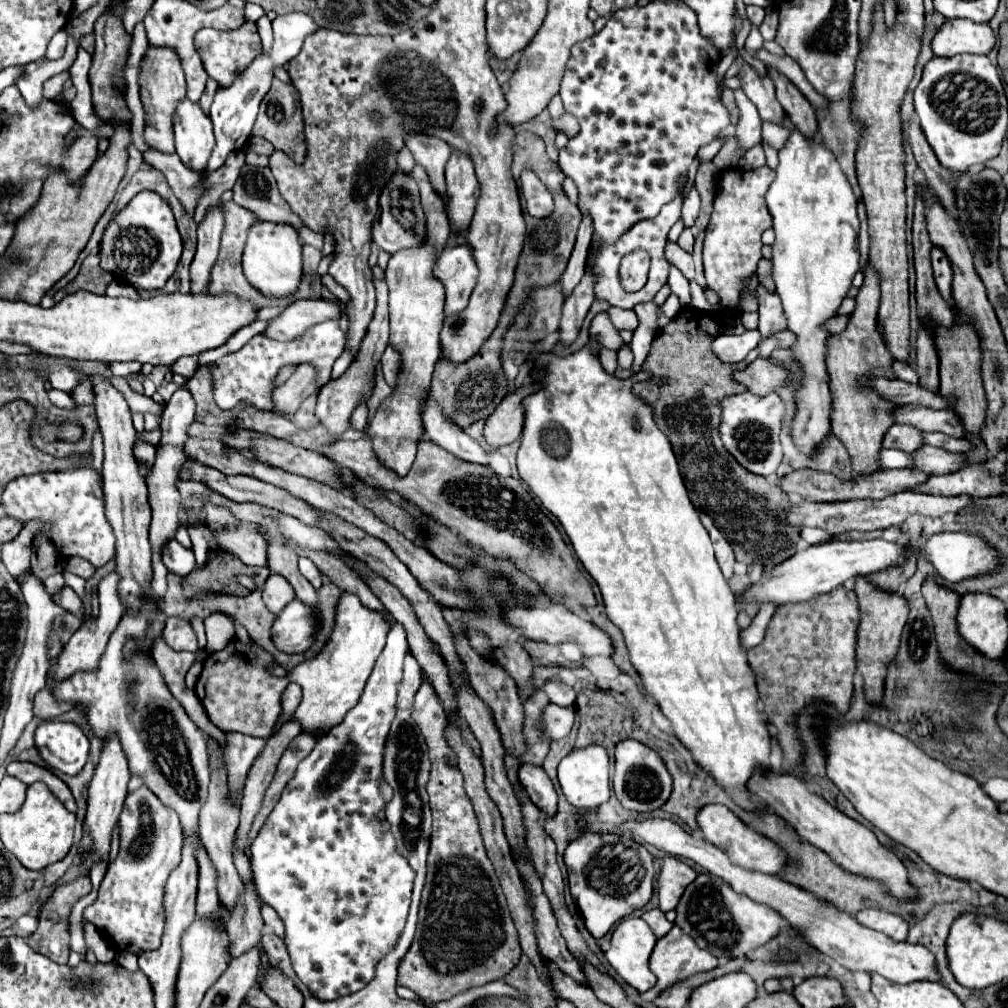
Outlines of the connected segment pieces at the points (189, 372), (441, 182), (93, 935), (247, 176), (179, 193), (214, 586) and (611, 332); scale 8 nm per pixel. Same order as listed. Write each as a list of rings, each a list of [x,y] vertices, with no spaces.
[[[183,357],[183,359],[179,359],[179,361],[173,365],[173,371],[179,373],[179,375],[185,375],[185,377],[193,377],[195,371],[199,369],[199,365],[197,365],[195,359],[197,359],[197,357]]]
[[[413,135],[407,139],[407,149],[411,151],[415,163],[427,171],[437,195],[441,195],[443,203],[447,203],[445,177],[443,177],[445,163],[451,155],[451,149],[447,147],[447,143],[427,135]]]
[[[83,921],[83,933],[85,933],[85,943],[95,953],[97,961],[107,963],[107,961],[113,961],[115,959],[115,951],[111,949],[109,941],[91,923]]]
[[[245,165],[233,187],[233,201],[249,209],[261,221],[291,223],[293,227],[301,227],[301,219],[279,195],[271,169]]]
[[[156,149],[145,153],[145,161],[155,169],[163,171],[169,187],[175,191],[175,197],[181,201],[185,211],[193,217],[199,197],[207,191],[205,185],[199,183],[200,175],[181,163],[179,156],[174,153],[164,154]]]
[[[211,553],[211,561],[203,569],[191,571],[183,577],[183,597],[193,599],[199,593],[223,593],[223,595],[247,595],[249,591],[241,587],[235,577],[247,575],[253,577],[256,588],[262,590],[263,583],[269,577],[267,567],[249,567],[229,553]]]
[[[599,313],[593,319],[589,333],[591,333],[591,339],[599,341],[603,347],[607,347],[611,351],[619,351],[621,347],[625,347],[625,341],[621,339],[619,331],[611,325],[611,321],[609,321],[609,317],[605,313]]]

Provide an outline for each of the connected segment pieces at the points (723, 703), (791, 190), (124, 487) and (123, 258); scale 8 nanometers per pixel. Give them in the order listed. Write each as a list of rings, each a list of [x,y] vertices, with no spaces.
[[[583,347],[581,351],[573,353],[571,357],[555,357],[551,353],[543,353],[537,361],[537,367],[545,367],[547,375],[541,379],[543,389],[537,391],[535,395],[529,395],[523,401],[525,429],[523,429],[521,447],[519,447],[519,453],[517,453],[517,467],[519,467],[521,479],[541,499],[543,507],[549,509],[559,519],[559,523],[563,525],[567,537],[571,539],[571,545],[573,545],[579,561],[583,563],[585,571],[599,585],[601,595],[603,595],[603,603],[605,603],[605,613],[611,619],[611,623],[615,623],[621,629],[621,633],[625,637],[625,643],[627,643],[629,657],[631,657],[631,665],[639,673],[639,677],[643,681],[643,689],[647,691],[647,695],[655,699],[655,703],[659,705],[663,715],[669,719],[675,737],[693,755],[693,761],[709,777],[713,777],[715,783],[719,783],[727,791],[727,795],[731,795],[733,803],[737,801],[737,805],[741,809],[751,811],[751,813],[765,813],[767,805],[763,805],[759,801],[753,801],[753,797],[747,789],[747,781],[755,775],[757,769],[765,771],[765,773],[771,771],[769,755],[771,755],[771,745],[773,745],[773,733],[769,731],[769,723],[757,707],[757,701],[759,701],[757,679],[759,679],[759,675],[751,669],[751,665],[747,661],[747,655],[743,653],[743,645],[741,645],[741,639],[739,639],[741,627],[737,625],[735,595],[733,595],[729,583],[725,581],[717,561],[715,561],[711,539],[709,539],[705,527],[701,525],[695,507],[689,501],[689,495],[687,495],[687,489],[683,485],[683,479],[681,479],[671,443],[667,443],[667,437],[657,429],[657,425],[653,421],[653,415],[651,415],[651,407],[647,407],[641,399],[637,399],[631,393],[631,385],[635,383],[635,379],[617,379],[617,377],[607,375],[603,371],[599,359],[595,355],[591,355],[589,347]]]
[[[797,129],[791,131],[791,137],[787,139],[785,147],[779,151],[779,165],[775,171],[777,171],[777,177],[765,195],[767,209],[773,217],[773,231],[775,231],[775,241],[771,245],[773,281],[775,281],[775,293],[781,297],[781,303],[783,303],[783,311],[787,317],[787,329],[797,335],[797,341],[791,347],[791,353],[801,369],[801,377],[797,379],[801,389],[795,391],[797,411],[791,421],[789,433],[791,433],[795,447],[803,455],[813,455],[825,443],[827,435],[831,433],[833,395],[829,389],[829,373],[827,373],[827,363],[825,363],[827,339],[831,337],[831,331],[825,329],[825,323],[831,317],[837,317],[837,309],[841,301],[847,297],[851,281],[855,273],[859,271],[857,199],[835,155],[821,141],[819,143],[807,141]]]
[[[91,375],[97,421],[105,443],[105,461],[103,461],[103,495],[105,495],[105,513],[113,527],[117,539],[117,575],[119,575],[119,597],[123,601],[123,615],[139,611],[139,595],[151,595],[147,583],[151,581],[151,545],[149,545],[149,523],[151,523],[151,505],[147,503],[147,485],[137,471],[137,461],[133,455],[133,443],[137,431],[131,423],[131,411],[125,397],[111,385],[105,375]]]
[[[141,191],[131,199],[123,211],[117,211],[107,225],[101,239],[101,267],[113,273],[115,279],[131,283],[137,291],[141,289],[159,289],[175,273],[183,251],[181,235],[175,225],[171,207],[155,195],[155,191]]]

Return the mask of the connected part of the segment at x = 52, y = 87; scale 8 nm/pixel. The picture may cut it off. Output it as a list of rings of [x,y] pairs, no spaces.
[[[63,71],[63,73],[55,75],[55,77],[51,77],[49,81],[45,81],[45,85],[43,85],[43,97],[45,99],[53,99],[55,95],[59,95],[63,91],[63,83],[67,79],[69,79],[69,73]]]

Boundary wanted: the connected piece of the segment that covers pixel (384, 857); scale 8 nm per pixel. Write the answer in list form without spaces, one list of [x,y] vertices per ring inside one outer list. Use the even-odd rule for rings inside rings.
[[[395,623],[359,703],[347,713],[343,723],[323,735],[319,747],[299,763],[293,779],[283,789],[281,799],[251,845],[257,891],[283,921],[293,971],[319,1001],[333,1001],[363,989],[375,975],[375,965],[397,943],[409,915],[415,871],[395,849],[395,837],[385,819],[385,801],[379,795],[383,741],[395,717],[397,683],[403,675],[407,651],[407,631],[401,623]]]

